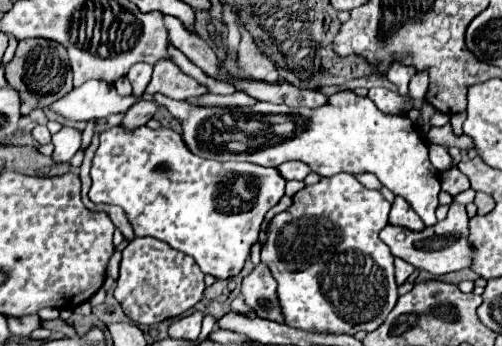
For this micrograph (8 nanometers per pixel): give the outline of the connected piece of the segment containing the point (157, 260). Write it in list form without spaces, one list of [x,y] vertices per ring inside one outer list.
[[[135,238],[123,250],[121,270],[115,286],[115,300],[135,324],[153,326],[169,318],[179,318],[183,312],[195,308],[203,298],[205,274],[191,256],[171,248],[155,238]]]

